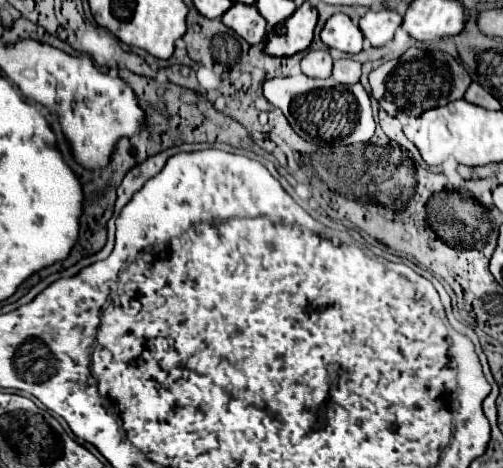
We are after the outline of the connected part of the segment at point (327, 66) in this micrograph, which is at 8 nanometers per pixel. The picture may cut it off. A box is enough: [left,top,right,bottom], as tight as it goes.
[302,51,332,79]

